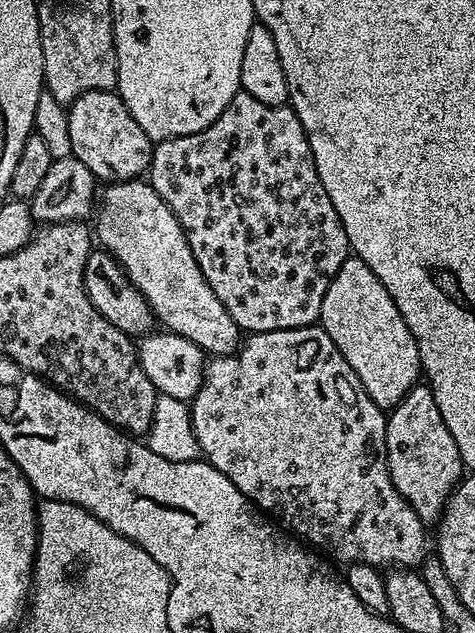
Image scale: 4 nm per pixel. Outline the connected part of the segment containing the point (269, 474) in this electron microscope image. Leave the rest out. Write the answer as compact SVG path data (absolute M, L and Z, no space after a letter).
M319 325L279 329L278 331L254 331L230 355L210 358L205 364L203 385L191 401L191 418L193 432L204 462L219 469L219 473L223 473L223 477L227 477L227 481L231 481L231 485L235 485L235 489L239 489L239 493L246 495L253 502L254 507L260 509L266 516L272 517L278 524L284 525L294 536L300 537L306 544L316 548L318 552L324 553L326 556L334 555L335 558L342 559L342 564L345 565L366 563L378 569L392 567L417 569L426 559L426 524L421 522L415 509L401 496L399 489L395 489L395 485L391 481L391 473L387 465L387 445L385 444L386 412L379 405L375 405L375 401L371 401L371 397L367 397L367 389L363 389L363 381L359 381L359 377L355 377L355 369L351 369L351 365L347 365L347 357L343 357L343 353L339 353L335 341L331 341L331 337L327 337L327 333Z

